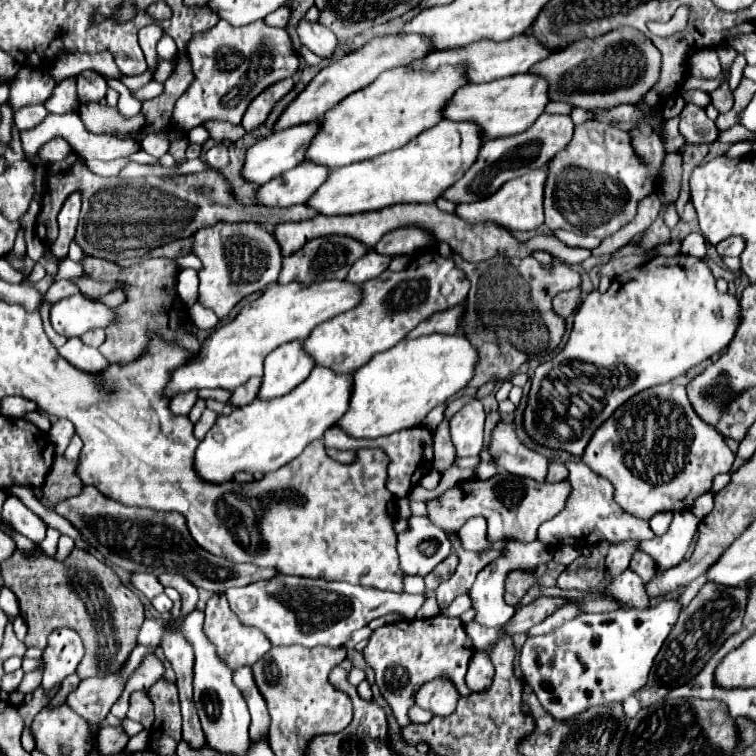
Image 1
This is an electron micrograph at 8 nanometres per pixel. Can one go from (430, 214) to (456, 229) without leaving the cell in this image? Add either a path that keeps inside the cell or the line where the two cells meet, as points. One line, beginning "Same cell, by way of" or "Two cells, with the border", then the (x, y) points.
Same cell, by way of (446, 220)

